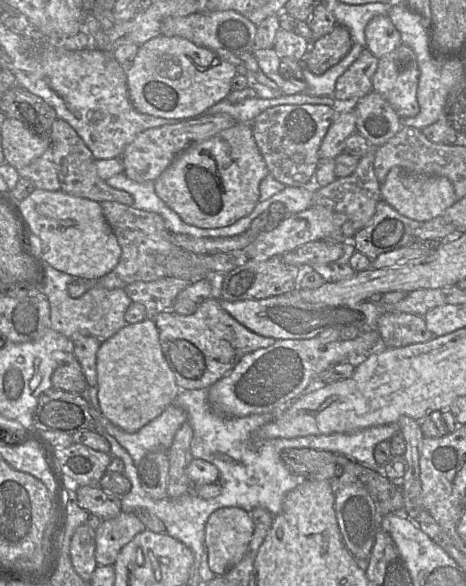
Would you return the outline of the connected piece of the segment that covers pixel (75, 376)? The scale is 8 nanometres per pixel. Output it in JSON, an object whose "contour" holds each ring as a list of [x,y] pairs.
{"contour":[[[65,353],[64,358],[58,362],[51,376],[51,384],[56,389],[75,394],[80,394],[86,389],[86,377],[73,353]]]}

